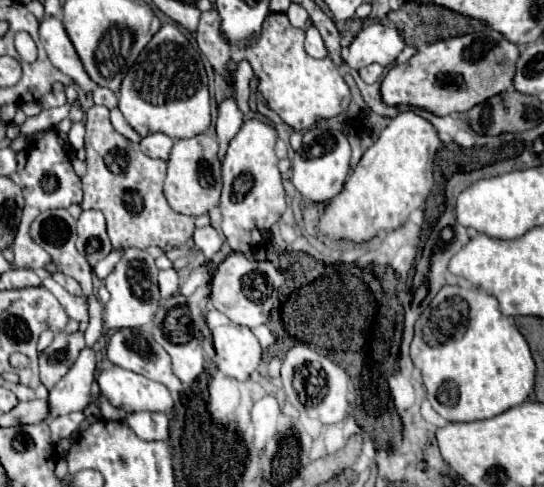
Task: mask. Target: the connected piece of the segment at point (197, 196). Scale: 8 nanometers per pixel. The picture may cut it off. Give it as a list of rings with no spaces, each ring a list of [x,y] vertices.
[[[198,134],[188,140],[176,140],[168,158],[168,174],[164,182],[164,196],[172,210],[188,216],[200,216],[218,206],[222,178],[218,162],[218,142],[208,134]]]

